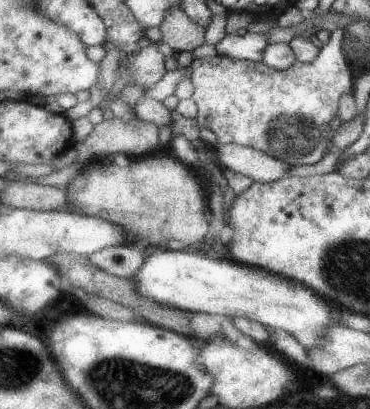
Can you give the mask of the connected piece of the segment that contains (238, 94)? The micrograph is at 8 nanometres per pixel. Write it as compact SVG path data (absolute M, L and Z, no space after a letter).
M341 27L331 29L329 40L320 47L314 61L296 61L285 70L271 68L262 62L235 60L227 56L194 58L189 65L189 75L193 85L191 99L197 107L197 126L212 131L220 144L248 146L281 159L290 167L320 161L328 143L328 122L337 115L338 98L343 93L353 91L353 73L341 46L344 33Z

